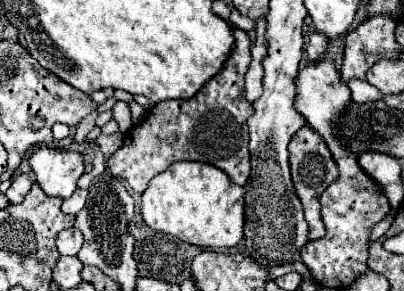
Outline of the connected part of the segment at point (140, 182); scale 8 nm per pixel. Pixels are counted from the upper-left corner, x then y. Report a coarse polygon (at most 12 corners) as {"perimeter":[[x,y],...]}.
{"perimeter":[[251,38],[189,100],[157,102],[107,160],[143,192],[177,160],[249,178]]}

